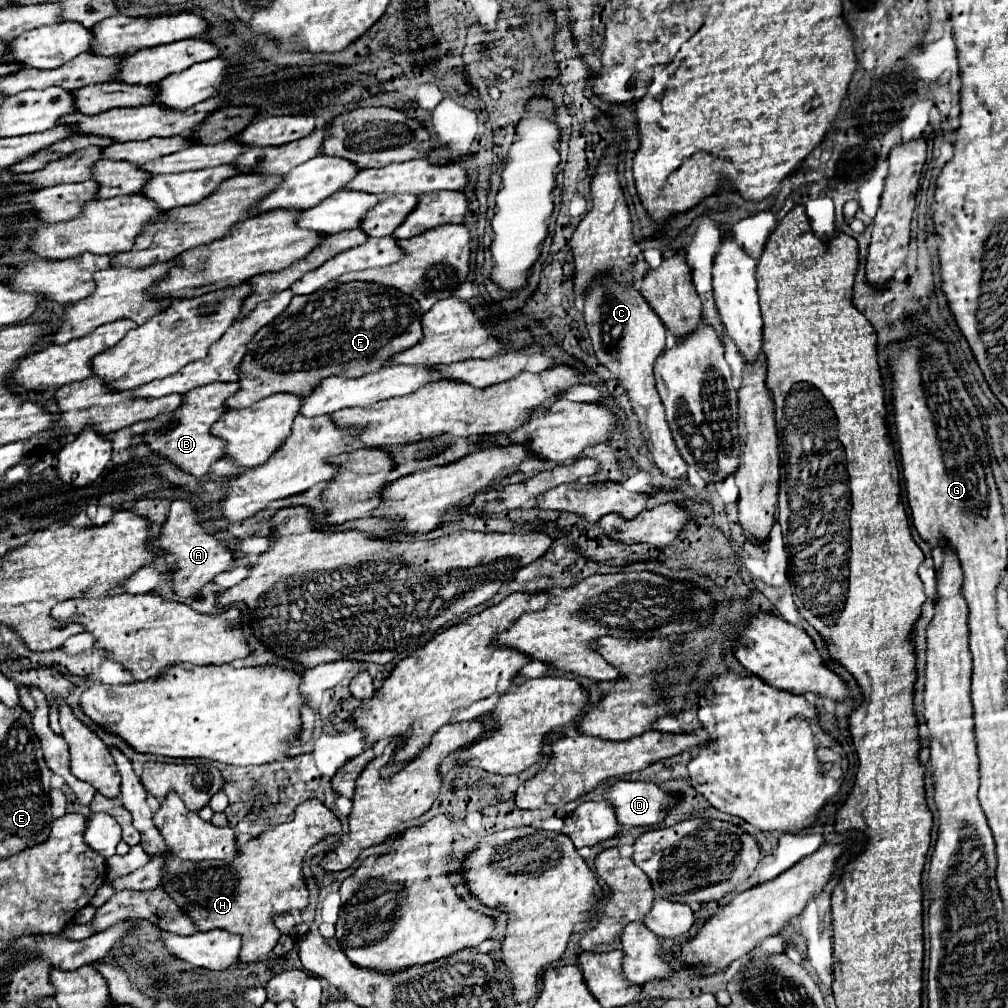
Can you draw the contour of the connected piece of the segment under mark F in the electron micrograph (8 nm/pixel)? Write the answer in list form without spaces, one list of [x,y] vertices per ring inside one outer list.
[[[372,282],[334,284],[306,296],[294,296],[288,310],[272,324],[260,328],[248,344],[246,356],[238,366],[240,390],[224,406],[228,410],[248,408],[280,392],[304,396],[310,394],[320,378],[360,378],[376,372],[394,354],[412,348],[422,338],[420,316],[422,310],[414,298]]]

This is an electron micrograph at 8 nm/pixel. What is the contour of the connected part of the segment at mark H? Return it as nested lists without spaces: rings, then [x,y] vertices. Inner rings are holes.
[[[316,798],[302,802],[296,808],[296,816],[292,822],[280,824],[264,834],[260,834],[254,840],[248,840],[244,846],[236,848],[236,858],[232,862],[226,860],[202,860],[202,862],[190,862],[190,860],[178,860],[168,858],[168,862],[162,868],[162,882],[160,886],[166,890],[166,894],[178,904],[182,912],[186,912],[194,926],[200,932],[206,930],[226,930],[232,934],[238,934],[242,938],[240,948],[240,962],[258,962],[260,958],[268,956],[272,948],[276,946],[280,932],[276,930],[272,922],[272,914],[278,912],[292,912],[292,910],[304,910],[308,906],[308,888],[304,886],[304,880],[300,878],[302,870],[302,858],[308,848],[312,848],[316,842],[320,842],[328,834],[340,832],[340,820]]]

